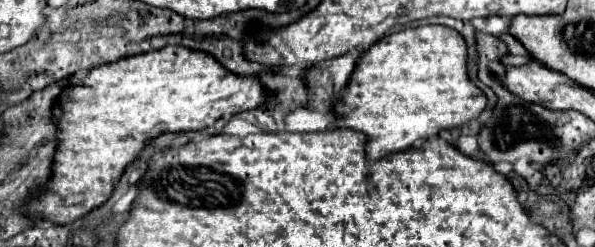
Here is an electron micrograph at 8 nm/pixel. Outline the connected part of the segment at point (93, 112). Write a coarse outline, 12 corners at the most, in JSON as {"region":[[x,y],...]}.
{"region":[[179,45],[63,89],[53,179],[73,223],[163,133],[267,105],[257,75]]}

